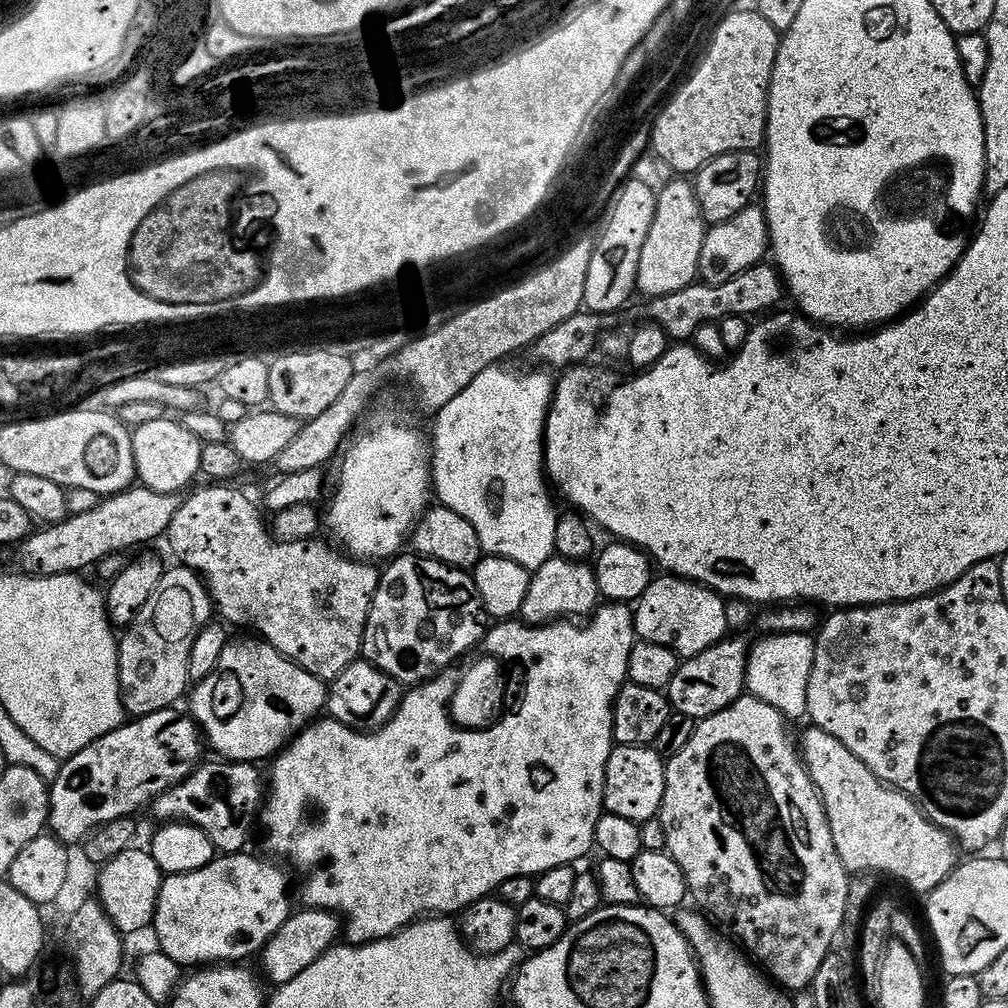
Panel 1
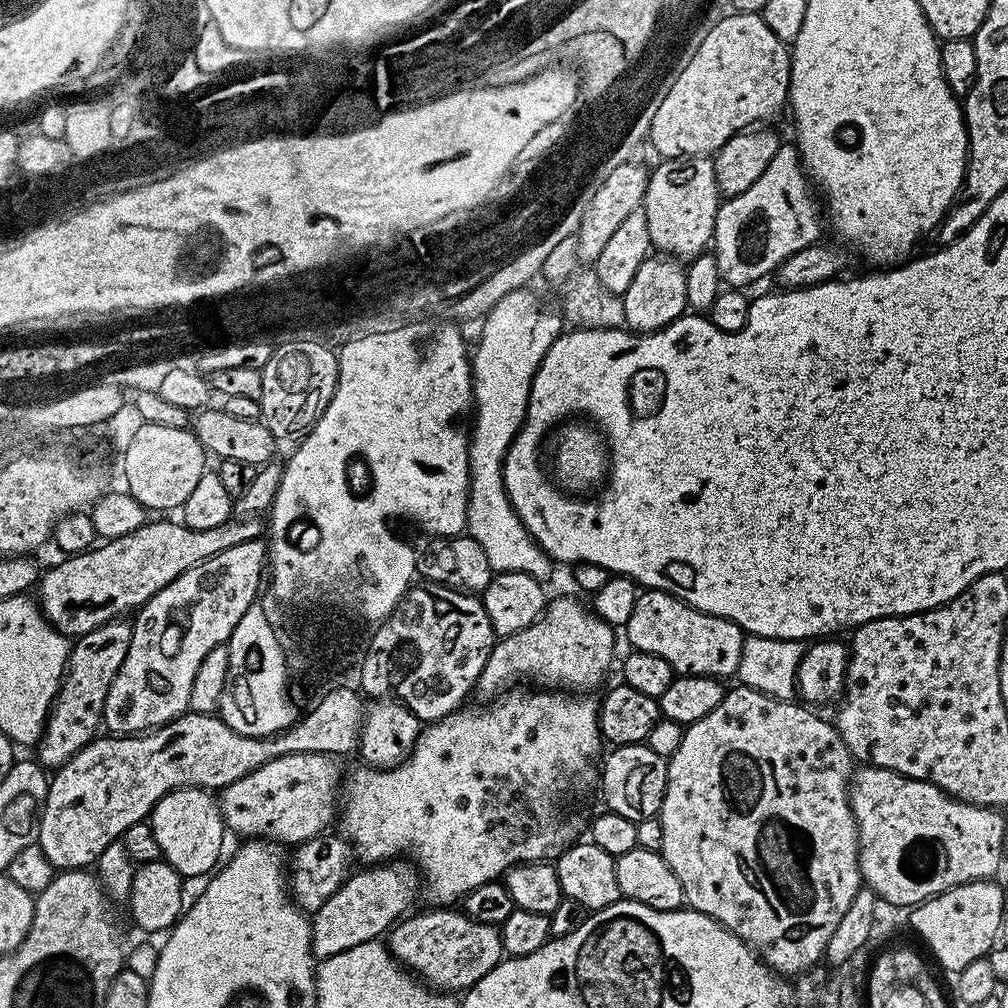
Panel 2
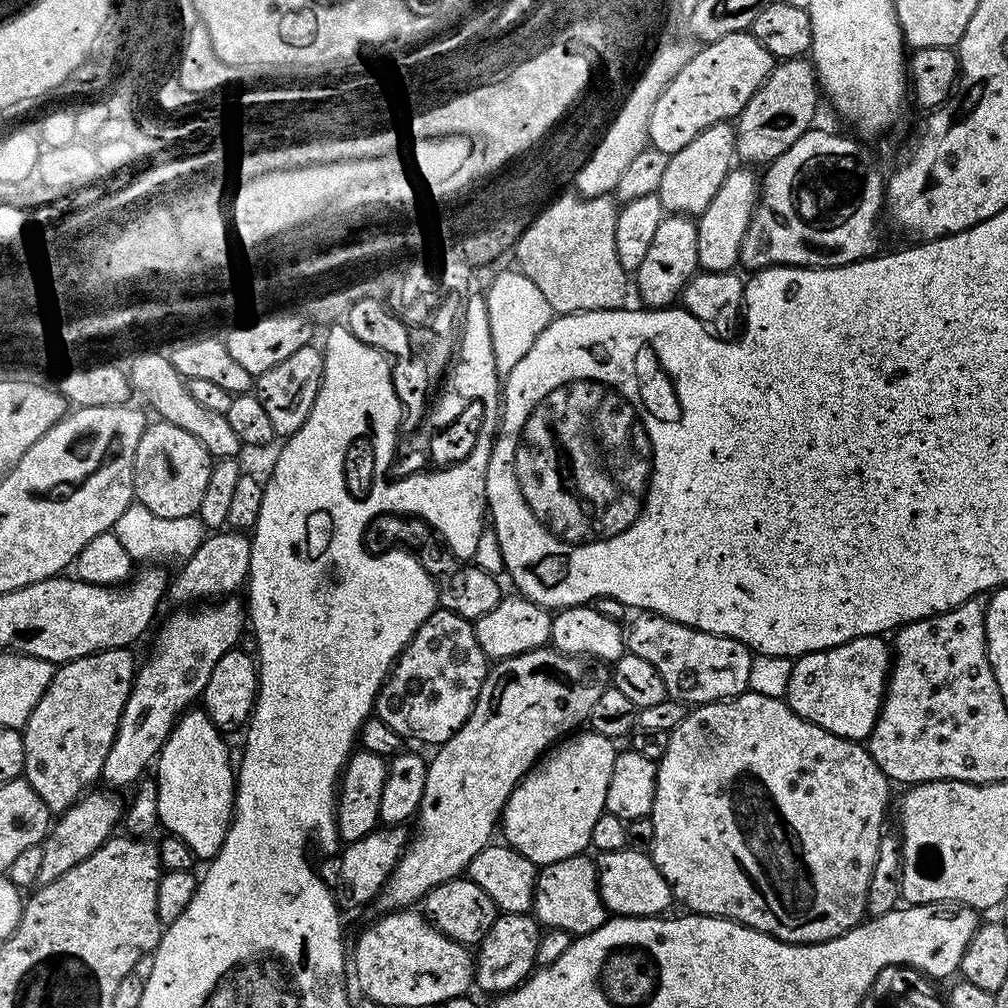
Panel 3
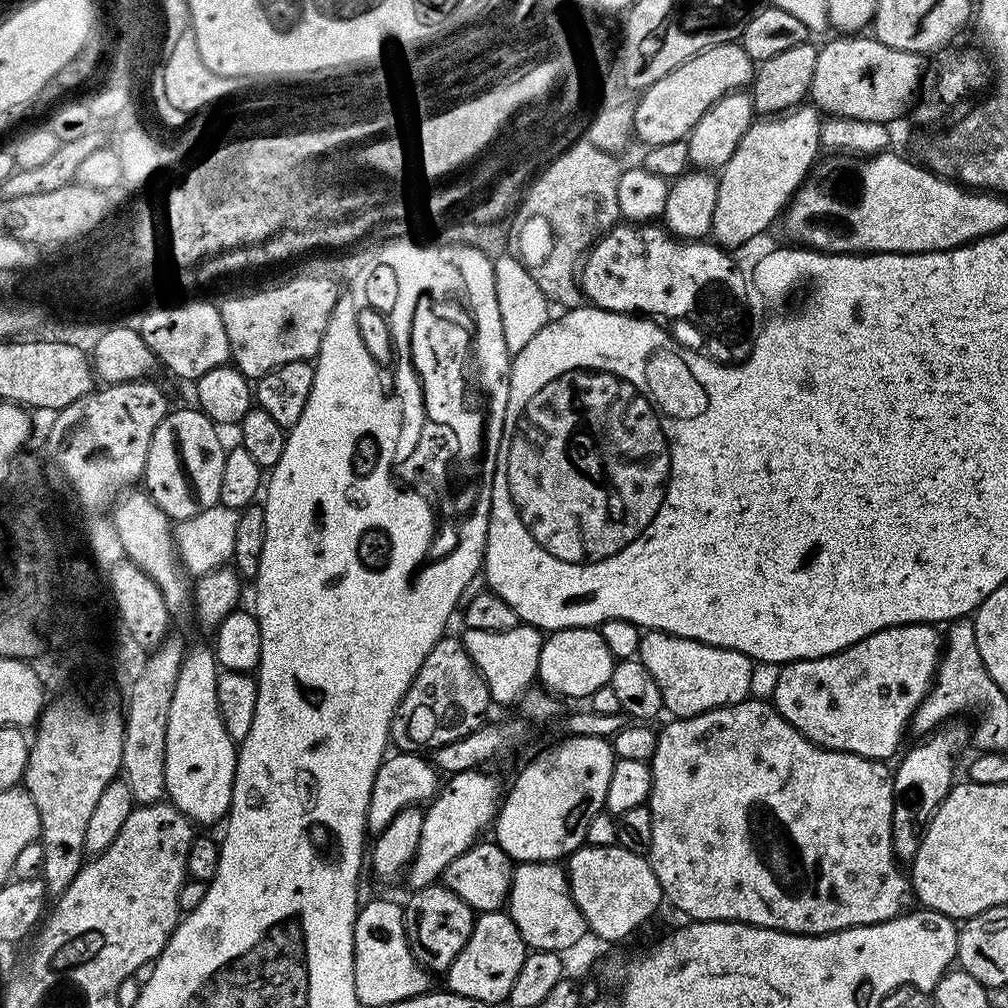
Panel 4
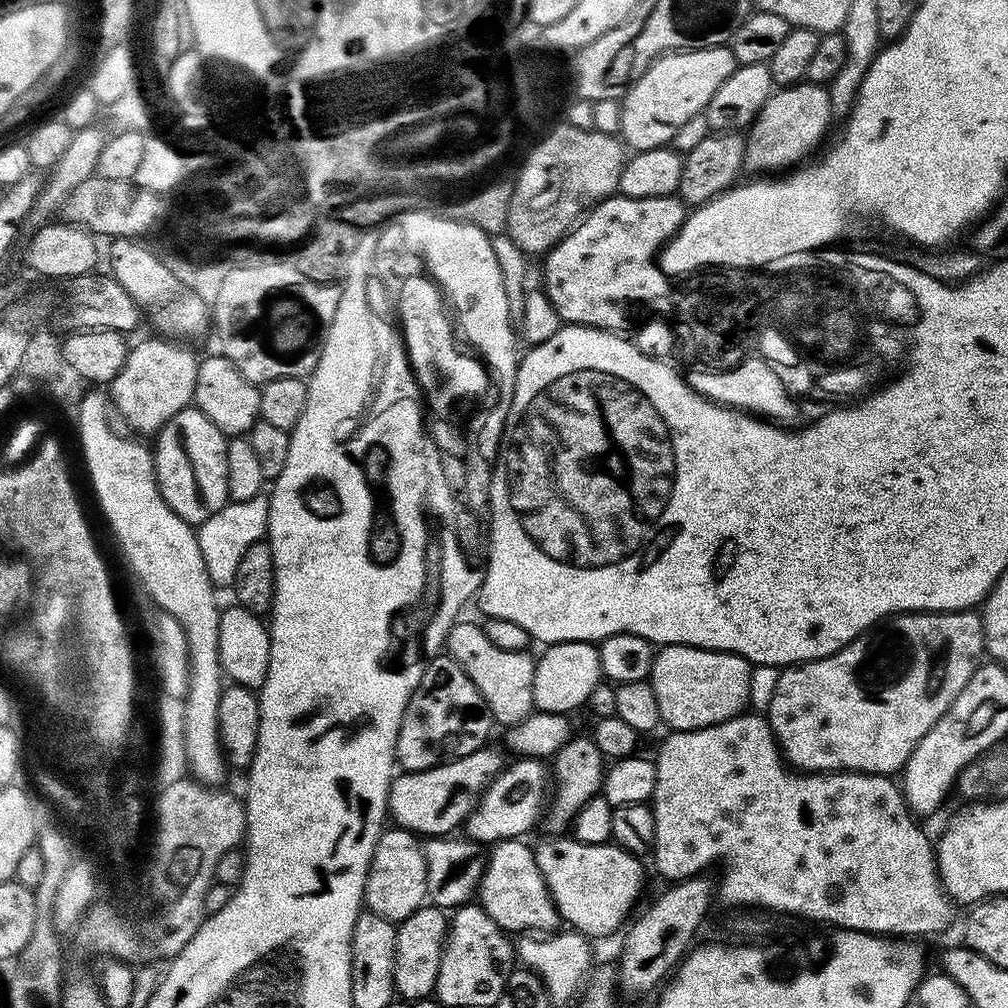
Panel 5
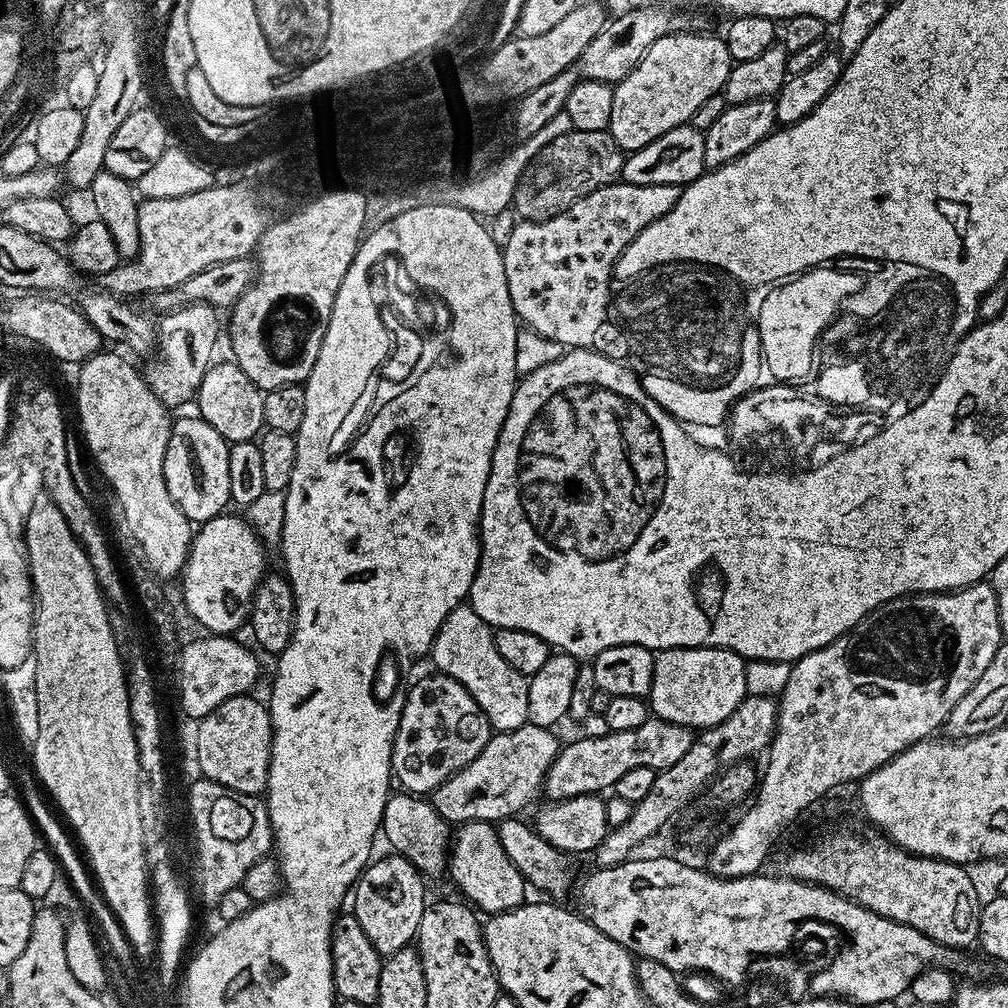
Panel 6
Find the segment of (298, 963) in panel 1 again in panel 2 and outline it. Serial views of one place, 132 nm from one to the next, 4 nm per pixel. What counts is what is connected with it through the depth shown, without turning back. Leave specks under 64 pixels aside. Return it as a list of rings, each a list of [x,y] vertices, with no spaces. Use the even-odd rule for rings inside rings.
[[[388,862],[383,866],[364,866],[359,870],[353,871],[348,877],[348,881],[338,889],[334,894],[330,894],[330,898],[326,898],[326,902],[314,913],[311,913],[312,921],[312,955],[317,961],[325,960],[326,958],[334,958],[334,954],[342,954],[342,950],[354,950],[354,946],[362,946],[362,942],[370,942],[371,940],[380,940],[409,911],[408,907],[412,904],[412,899],[418,896],[418,887],[420,880],[418,872],[411,863],[408,862]]]

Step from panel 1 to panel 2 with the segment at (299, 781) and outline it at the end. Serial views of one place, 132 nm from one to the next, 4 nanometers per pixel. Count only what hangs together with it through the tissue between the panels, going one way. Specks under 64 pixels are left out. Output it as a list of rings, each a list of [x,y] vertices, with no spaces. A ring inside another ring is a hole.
[[[509,690],[496,697],[491,702],[481,703],[481,708],[468,708],[469,706],[461,706],[456,711],[451,712],[448,716],[442,717],[440,720],[431,721],[421,731],[420,736],[416,740],[416,746],[412,749],[412,752],[401,764],[396,764],[393,768],[374,768],[371,766],[360,766],[360,769],[352,776],[352,781],[347,781],[346,790],[348,786],[348,793],[343,793],[342,796],[342,807],[338,812],[338,824],[340,820],[339,831],[343,833],[349,844],[352,845],[355,855],[360,856],[364,859],[363,863],[368,866],[380,866],[385,862],[395,861],[397,858],[407,858],[415,867],[418,869],[419,875],[422,877],[422,896],[425,896],[429,900],[429,905],[432,906],[456,906],[463,901],[466,894],[470,894],[470,890],[478,890],[478,886],[482,886],[486,882],[491,880],[500,880],[511,868],[516,867],[517,864],[534,864],[537,862],[552,862],[555,861],[556,857],[561,856],[568,848],[572,847],[573,844],[577,843],[581,839],[580,836],[580,816],[576,812],[567,812],[568,804],[567,800],[571,798],[572,792],[576,792],[580,788],[580,783],[587,778],[592,772],[592,759],[596,755],[599,757],[600,744],[602,745],[602,737],[600,735],[600,710],[597,701],[588,694],[569,694],[564,690],[532,690],[536,692],[516,692],[520,690]]]

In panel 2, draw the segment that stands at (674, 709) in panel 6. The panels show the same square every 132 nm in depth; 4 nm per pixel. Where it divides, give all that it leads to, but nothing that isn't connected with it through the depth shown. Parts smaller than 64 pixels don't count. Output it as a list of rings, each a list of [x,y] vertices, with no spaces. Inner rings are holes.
[[[657,588],[641,591],[634,602],[626,631],[635,651],[666,658],[677,677],[710,676],[723,681],[724,676],[735,677],[740,671],[746,633],[726,618],[694,610],[669,592]]]

